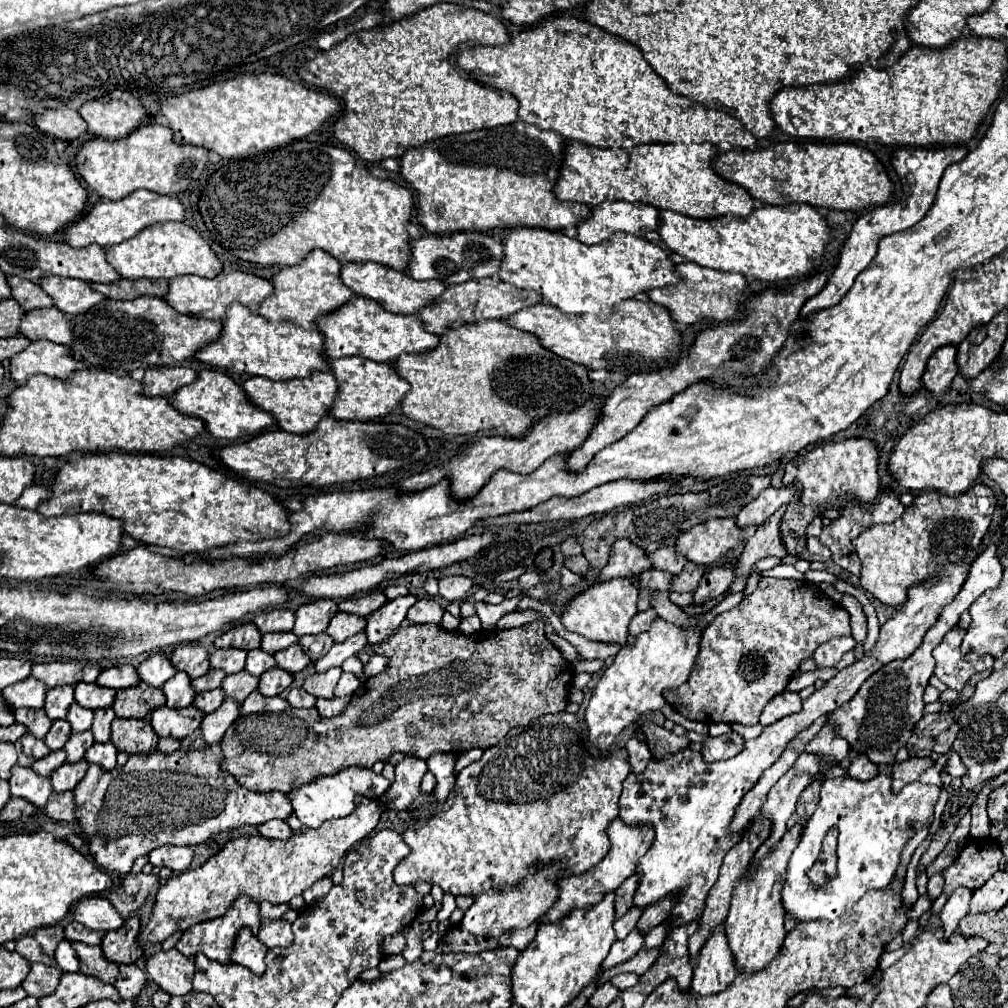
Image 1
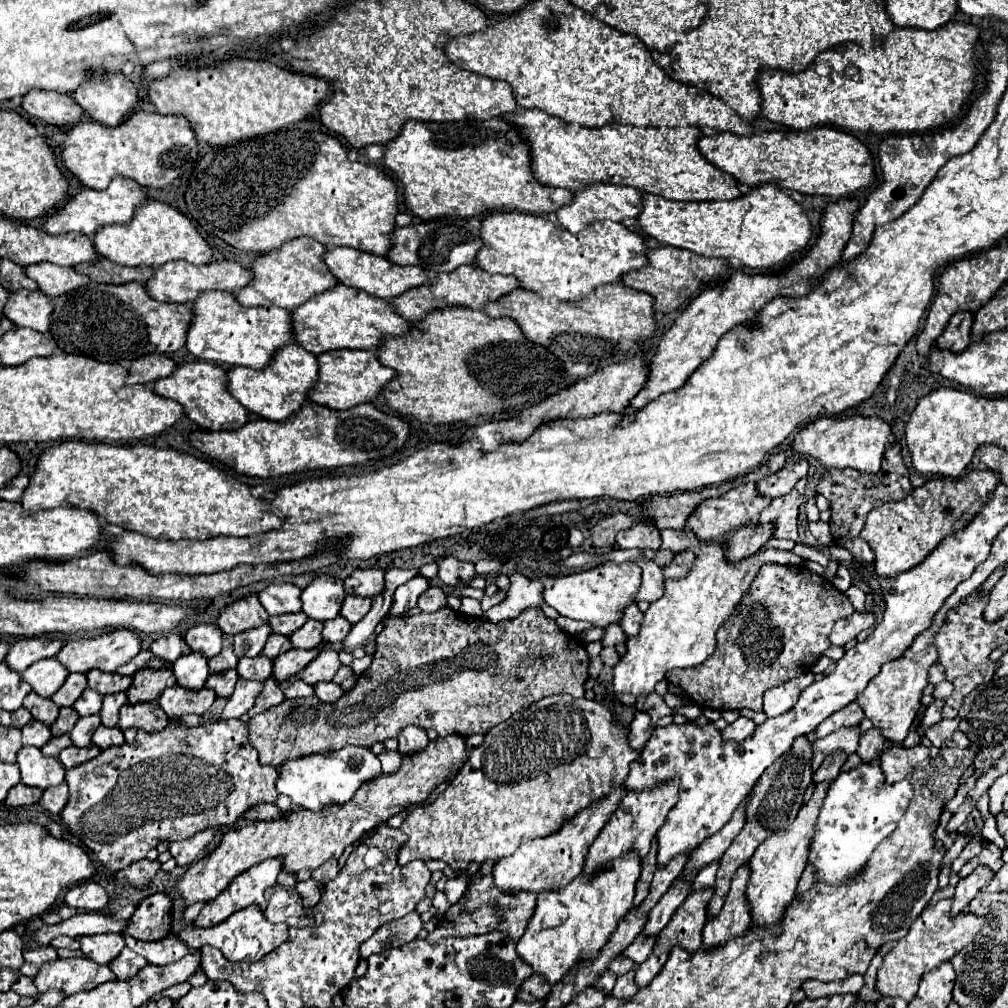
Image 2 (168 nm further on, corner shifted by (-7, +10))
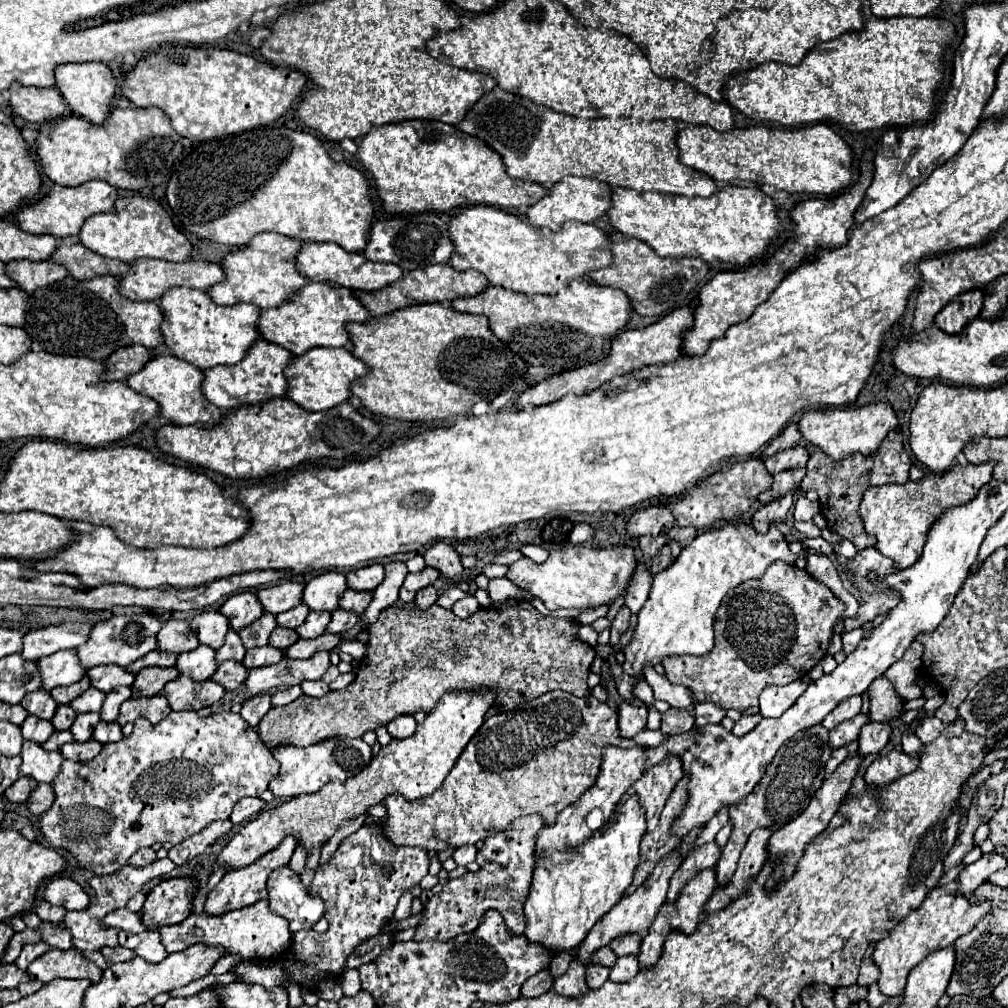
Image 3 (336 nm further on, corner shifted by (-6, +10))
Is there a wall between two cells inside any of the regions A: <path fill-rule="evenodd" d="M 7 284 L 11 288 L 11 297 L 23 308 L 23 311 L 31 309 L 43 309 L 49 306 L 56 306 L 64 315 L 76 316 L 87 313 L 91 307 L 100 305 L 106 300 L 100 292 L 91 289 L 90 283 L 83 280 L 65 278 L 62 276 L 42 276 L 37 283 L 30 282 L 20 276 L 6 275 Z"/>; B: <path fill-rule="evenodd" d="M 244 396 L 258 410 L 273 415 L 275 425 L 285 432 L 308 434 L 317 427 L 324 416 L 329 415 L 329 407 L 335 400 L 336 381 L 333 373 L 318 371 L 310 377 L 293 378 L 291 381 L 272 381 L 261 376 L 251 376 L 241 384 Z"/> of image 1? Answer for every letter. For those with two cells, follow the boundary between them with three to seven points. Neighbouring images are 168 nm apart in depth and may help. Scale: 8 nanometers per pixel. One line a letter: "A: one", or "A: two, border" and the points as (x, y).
A: two, border (38, 283), (51, 298), (53, 304)
B: one

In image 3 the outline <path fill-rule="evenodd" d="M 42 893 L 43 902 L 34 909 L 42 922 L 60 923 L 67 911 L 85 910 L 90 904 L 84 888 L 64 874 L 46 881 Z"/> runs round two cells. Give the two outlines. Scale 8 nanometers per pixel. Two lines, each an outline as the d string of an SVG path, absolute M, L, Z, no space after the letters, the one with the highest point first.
M64 874L53 877L42 886L43 901L61 906L68 911L85 910L90 904L90 897L84 888Z
M46 901L40 902L39 906L34 909L34 912L41 918L42 922L54 924L62 922L63 916L65 916L67 911L61 906L55 906Z

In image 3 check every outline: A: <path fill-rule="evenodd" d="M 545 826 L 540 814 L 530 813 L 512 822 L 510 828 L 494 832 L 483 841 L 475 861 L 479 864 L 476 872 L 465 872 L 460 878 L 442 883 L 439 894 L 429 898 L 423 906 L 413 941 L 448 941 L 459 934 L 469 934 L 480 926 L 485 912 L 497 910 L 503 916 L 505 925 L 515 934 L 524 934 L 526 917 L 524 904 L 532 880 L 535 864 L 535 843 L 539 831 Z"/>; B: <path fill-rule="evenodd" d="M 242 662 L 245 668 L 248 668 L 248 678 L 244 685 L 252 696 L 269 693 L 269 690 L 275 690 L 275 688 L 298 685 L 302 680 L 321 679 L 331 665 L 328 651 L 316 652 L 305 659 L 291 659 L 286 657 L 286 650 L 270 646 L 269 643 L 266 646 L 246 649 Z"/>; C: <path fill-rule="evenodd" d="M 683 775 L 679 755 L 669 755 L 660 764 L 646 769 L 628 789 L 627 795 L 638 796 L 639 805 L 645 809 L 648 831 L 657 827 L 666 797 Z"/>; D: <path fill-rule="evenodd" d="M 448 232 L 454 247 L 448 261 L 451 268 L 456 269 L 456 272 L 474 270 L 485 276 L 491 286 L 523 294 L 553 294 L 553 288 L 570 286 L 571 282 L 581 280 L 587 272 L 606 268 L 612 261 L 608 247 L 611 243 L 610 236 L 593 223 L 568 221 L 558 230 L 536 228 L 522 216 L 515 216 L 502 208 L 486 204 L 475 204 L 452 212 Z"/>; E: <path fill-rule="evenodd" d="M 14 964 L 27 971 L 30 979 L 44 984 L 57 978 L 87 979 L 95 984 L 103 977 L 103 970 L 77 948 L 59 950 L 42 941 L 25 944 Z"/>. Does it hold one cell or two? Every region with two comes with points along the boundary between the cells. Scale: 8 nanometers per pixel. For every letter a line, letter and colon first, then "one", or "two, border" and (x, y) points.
A: one
B: two, border (285, 657), (270, 665), (261, 665), (248, 669)
C: one
D: one
E: two, border (50, 949), (41, 953), (26, 970)

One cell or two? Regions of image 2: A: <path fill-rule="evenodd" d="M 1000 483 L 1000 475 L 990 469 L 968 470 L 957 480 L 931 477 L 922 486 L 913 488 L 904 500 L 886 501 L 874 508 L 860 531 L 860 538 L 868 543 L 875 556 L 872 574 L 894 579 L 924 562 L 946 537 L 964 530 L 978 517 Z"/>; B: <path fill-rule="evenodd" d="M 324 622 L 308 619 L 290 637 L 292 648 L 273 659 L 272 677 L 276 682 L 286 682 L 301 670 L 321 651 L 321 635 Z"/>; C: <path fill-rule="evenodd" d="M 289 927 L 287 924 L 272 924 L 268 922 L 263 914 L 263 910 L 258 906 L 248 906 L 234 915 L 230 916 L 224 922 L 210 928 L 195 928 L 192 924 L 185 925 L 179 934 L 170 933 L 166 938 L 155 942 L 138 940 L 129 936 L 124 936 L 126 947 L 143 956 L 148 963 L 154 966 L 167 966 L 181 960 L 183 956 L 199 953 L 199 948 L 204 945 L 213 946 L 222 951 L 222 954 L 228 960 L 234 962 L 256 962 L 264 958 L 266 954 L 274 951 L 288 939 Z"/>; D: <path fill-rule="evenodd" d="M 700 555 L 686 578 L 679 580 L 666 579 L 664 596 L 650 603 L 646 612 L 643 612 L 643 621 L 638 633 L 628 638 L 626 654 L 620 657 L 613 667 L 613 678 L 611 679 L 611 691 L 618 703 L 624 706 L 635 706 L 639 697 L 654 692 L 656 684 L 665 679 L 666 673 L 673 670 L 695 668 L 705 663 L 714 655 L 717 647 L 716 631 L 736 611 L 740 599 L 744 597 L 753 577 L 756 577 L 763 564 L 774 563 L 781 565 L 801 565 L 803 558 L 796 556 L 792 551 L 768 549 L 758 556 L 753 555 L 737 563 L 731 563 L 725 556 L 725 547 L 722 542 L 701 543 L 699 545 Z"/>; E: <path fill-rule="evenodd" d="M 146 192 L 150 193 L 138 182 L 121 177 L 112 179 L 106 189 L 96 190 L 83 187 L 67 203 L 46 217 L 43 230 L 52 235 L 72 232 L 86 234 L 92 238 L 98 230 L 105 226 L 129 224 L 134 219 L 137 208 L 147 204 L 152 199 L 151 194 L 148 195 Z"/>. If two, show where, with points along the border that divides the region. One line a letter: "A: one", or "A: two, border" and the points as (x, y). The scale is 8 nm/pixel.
A: one
B: two, border (320, 645), (311, 649), (292, 648)
C: two, border (177, 934), (188, 945), (198, 949)
D: one
E: one

